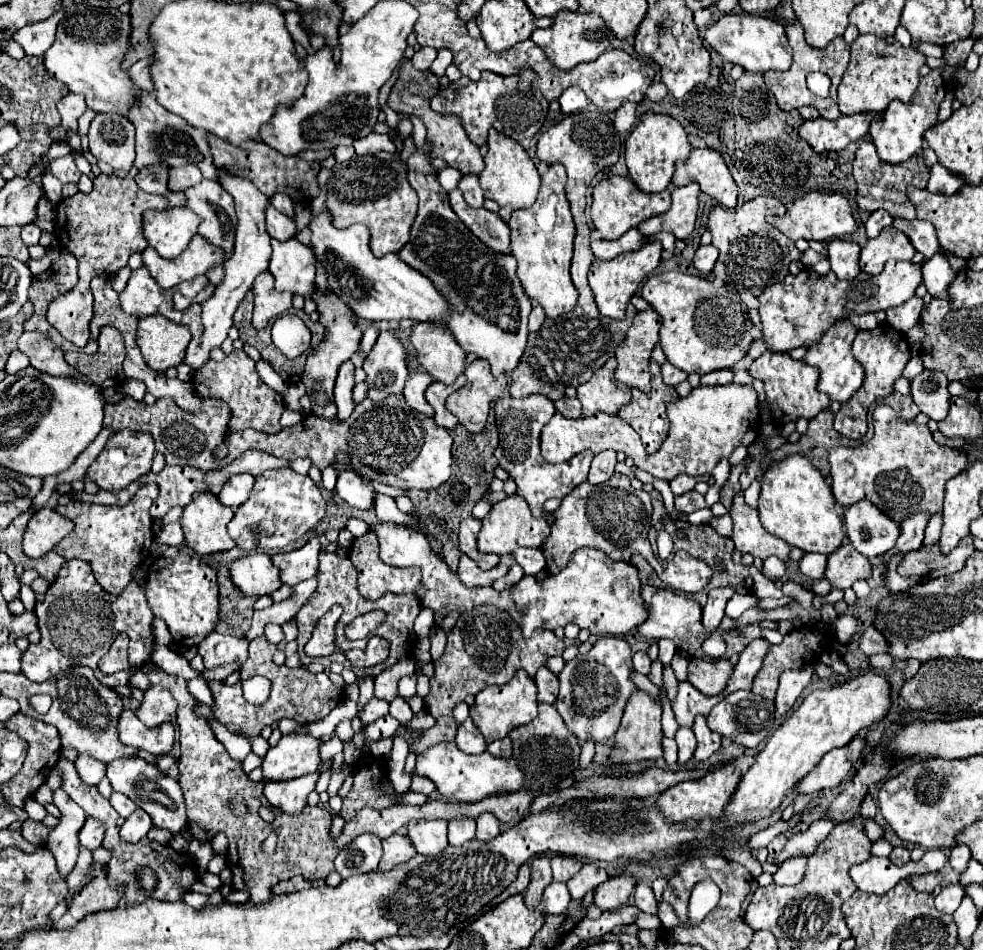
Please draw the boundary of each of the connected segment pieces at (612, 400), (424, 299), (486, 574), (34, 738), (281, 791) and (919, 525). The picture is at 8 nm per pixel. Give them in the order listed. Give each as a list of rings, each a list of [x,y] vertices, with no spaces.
[[[608,359],[590,381],[578,387],[578,399],[582,403],[584,415],[594,415],[598,411],[618,415],[618,409],[630,401],[630,389],[614,379],[616,359]]]
[[[324,209],[310,223],[312,229],[312,247],[318,261],[324,265],[328,273],[330,289],[354,311],[356,317],[366,321],[400,321],[414,319],[424,323],[444,325],[444,317],[452,313],[444,295],[428,281],[426,275],[412,269],[404,263],[396,253],[388,253],[384,257],[374,257],[368,247],[368,231],[364,225],[354,225],[348,229],[336,229],[328,211]]]
[[[460,555],[460,563],[458,563],[458,577],[466,587],[480,587],[480,585],[492,585],[494,579],[506,575],[506,571],[510,569],[510,565],[506,561],[500,561],[494,569],[490,571],[482,571],[470,557]]]
[[[18,712],[12,719],[8,720],[6,729],[16,731],[28,743],[28,757],[26,757],[20,773],[16,773],[16,777],[8,779],[2,787],[4,799],[10,801],[10,805],[22,807],[26,803],[26,799],[30,799],[36,793],[36,789],[46,781],[46,777],[54,769],[54,765],[60,757],[60,737],[58,737],[58,731],[52,725],[40,723],[37,719],[24,715],[22,712]]]
[[[317,770],[308,777],[298,777],[296,781],[266,781],[264,795],[274,809],[280,809],[288,815],[300,813],[300,809],[308,805],[308,795],[314,791],[319,776],[320,771]]]
[[[912,515],[910,519],[906,519],[902,523],[902,529],[900,529],[900,537],[896,541],[896,545],[892,547],[892,551],[888,551],[886,555],[880,555],[882,563],[888,563],[892,555],[896,553],[908,553],[908,551],[914,551],[914,549],[920,549],[922,545],[922,539],[924,539],[924,529],[926,529],[926,523],[928,523],[928,517],[926,515]]]

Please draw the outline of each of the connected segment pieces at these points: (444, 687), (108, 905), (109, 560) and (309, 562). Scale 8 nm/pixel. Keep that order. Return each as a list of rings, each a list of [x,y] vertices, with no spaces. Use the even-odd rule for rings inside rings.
[[[482,605],[458,617],[456,627],[448,633],[444,655],[434,661],[436,675],[430,679],[430,695],[424,701],[426,711],[436,719],[436,725],[424,729],[418,737],[412,737],[408,727],[398,727],[396,735],[404,737],[410,745],[410,753],[422,753],[424,749],[442,741],[454,741],[458,723],[452,717],[452,709],[462,703],[468,695],[476,695],[488,685],[504,685],[522,667],[530,677],[548,663],[550,657],[562,655],[564,643],[548,629],[538,629],[530,639],[524,639],[518,625],[512,619],[502,619],[502,609]]]
[[[98,875],[80,893],[72,897],[68,913],[80,921],[102,909],[114,909],[120,903],[120,897],[122,897],[122,889],[112,889],[106,877]]]
[[[148,483],[140,487],[136,495],[130,499],[130,503],[124,507],[94,505],[94,503],[84,503],[84,501],[72,501],[68,505],[60,505],[56,511],[72,519],[76,527],[70,535],[66,535],[60,543],[56,543],[54,551],[60,553],[66,561],[72,557],[80,557],[86,563],[90,563],[92,573],[104,591],[108,593],[124,591],[128,583],[134,579],[132,577],[134,569],[140,567],[150,555],[150,545],[154,541],[150,507],[156,501],[158,493],[160,493],[158,485]]]
[[[312,537],[302,549],[290,553],[272,555],[272,563],[280,569],[280,579],[284,585],[298,585],[318,573],[318,553],[320,553],[318,537]]]

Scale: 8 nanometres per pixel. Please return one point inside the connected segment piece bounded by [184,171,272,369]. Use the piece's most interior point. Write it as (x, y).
(251, 254)

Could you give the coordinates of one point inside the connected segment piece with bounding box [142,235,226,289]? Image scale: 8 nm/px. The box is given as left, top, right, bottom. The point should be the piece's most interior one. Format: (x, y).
(200, 255)

